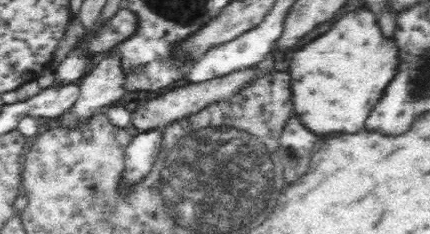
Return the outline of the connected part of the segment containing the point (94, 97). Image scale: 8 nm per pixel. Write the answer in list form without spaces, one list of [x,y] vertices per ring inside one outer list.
[[[118,56],[103,59],[80,79],[78,98],[57,117],[57,127],[65,130],[80,129],[98,111],[111,107],[128,91],[122,88],[122,69]]]

